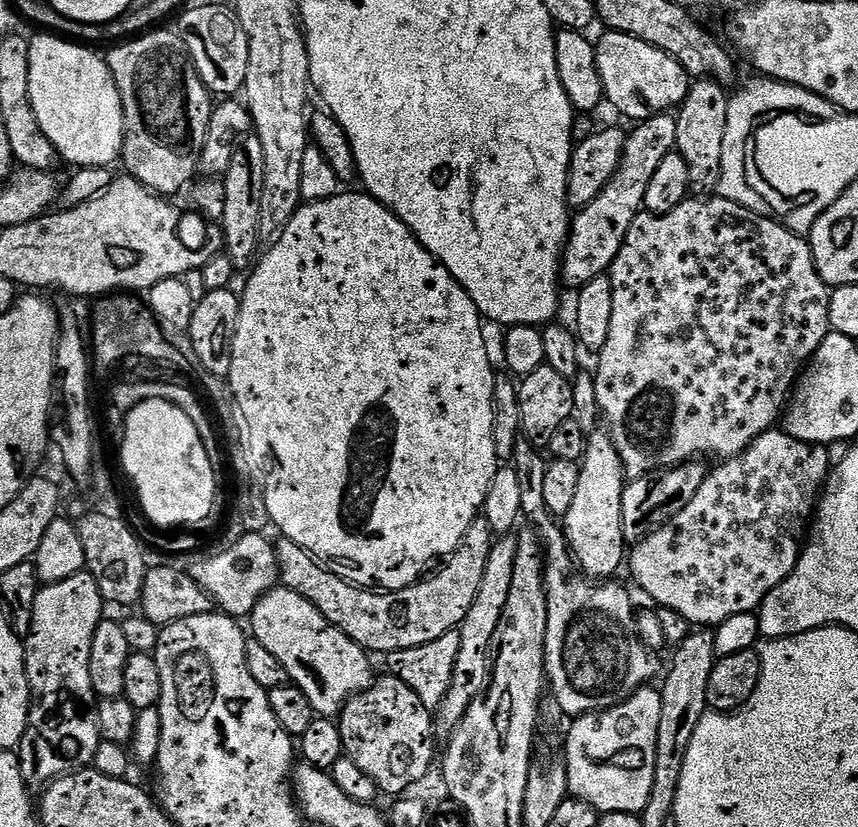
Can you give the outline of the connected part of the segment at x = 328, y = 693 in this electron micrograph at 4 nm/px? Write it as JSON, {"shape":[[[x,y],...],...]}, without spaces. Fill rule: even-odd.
{"shape":[[[283,586],[269,590],[254,606],[250,623],[251,635],[282,662],[289,681],[310,698],[317,717],[339,717],[346,700],[372,687],[374,675],[369,653],[346,638],[342,630],[335,628],[310,601],[294,590]]]}

